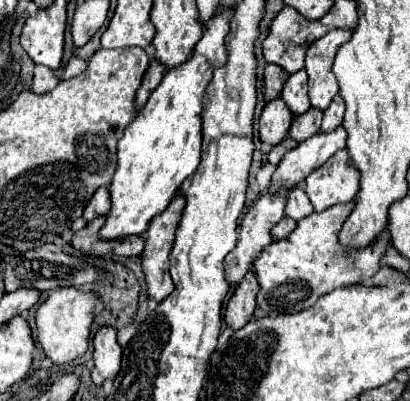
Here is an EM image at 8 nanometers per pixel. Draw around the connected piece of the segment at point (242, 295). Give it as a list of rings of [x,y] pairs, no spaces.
[[[249,271],[249,275],[239,283],[239,287],[235,289],[235,293],[231,295],[231,299],[225,307],[225,321],[233,331],[237,331],[249,323],[249,319],[257,307],[255,295],[257,295],[257,279],[255,279],[253,271]]]

